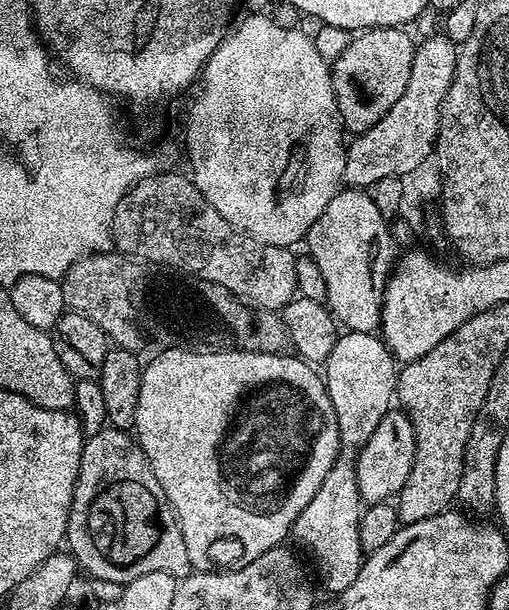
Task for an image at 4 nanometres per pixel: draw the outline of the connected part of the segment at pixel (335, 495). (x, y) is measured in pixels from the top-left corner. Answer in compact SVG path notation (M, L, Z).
M374 333L341 334L336 340L334 349L331 350L324 362L325 387L331 404L334 405L335 416L338 417L341 452L326 475L326 480L322 481L322 486L315 493L313 500L298 515L295 525L292 526L292 537L310 553L323 583L333 593L345 591L354 583L360 564L364 560L364 552L358 541L362 500L360 490L357 489L356 456L364 447L365 442L370 439L370 435L377 429L382 417L393 406L397 374L398 363L395 357L386 348L383 339Z

